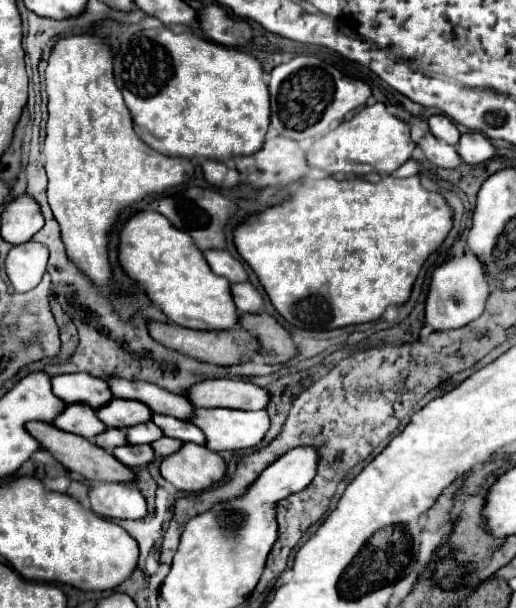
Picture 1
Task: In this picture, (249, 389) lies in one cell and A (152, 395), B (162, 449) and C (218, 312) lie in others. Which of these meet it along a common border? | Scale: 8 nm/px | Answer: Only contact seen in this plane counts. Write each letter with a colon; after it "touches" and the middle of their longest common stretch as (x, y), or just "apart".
A: touches (189, 401)
B: apart
C: apart

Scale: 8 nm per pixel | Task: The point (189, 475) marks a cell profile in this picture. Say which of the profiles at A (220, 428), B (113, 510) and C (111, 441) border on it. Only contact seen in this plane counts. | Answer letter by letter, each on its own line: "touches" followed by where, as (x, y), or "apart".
A: touches (211, 449)
B: apart
C: apart

